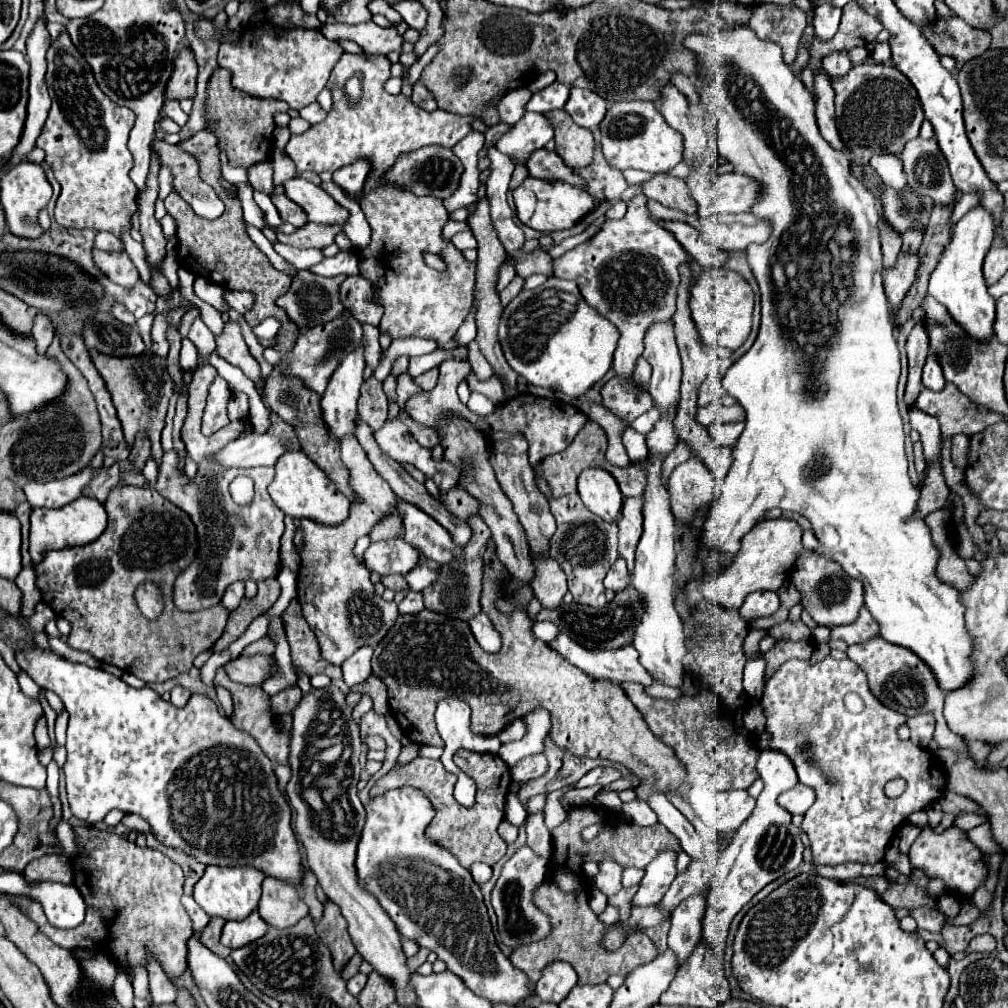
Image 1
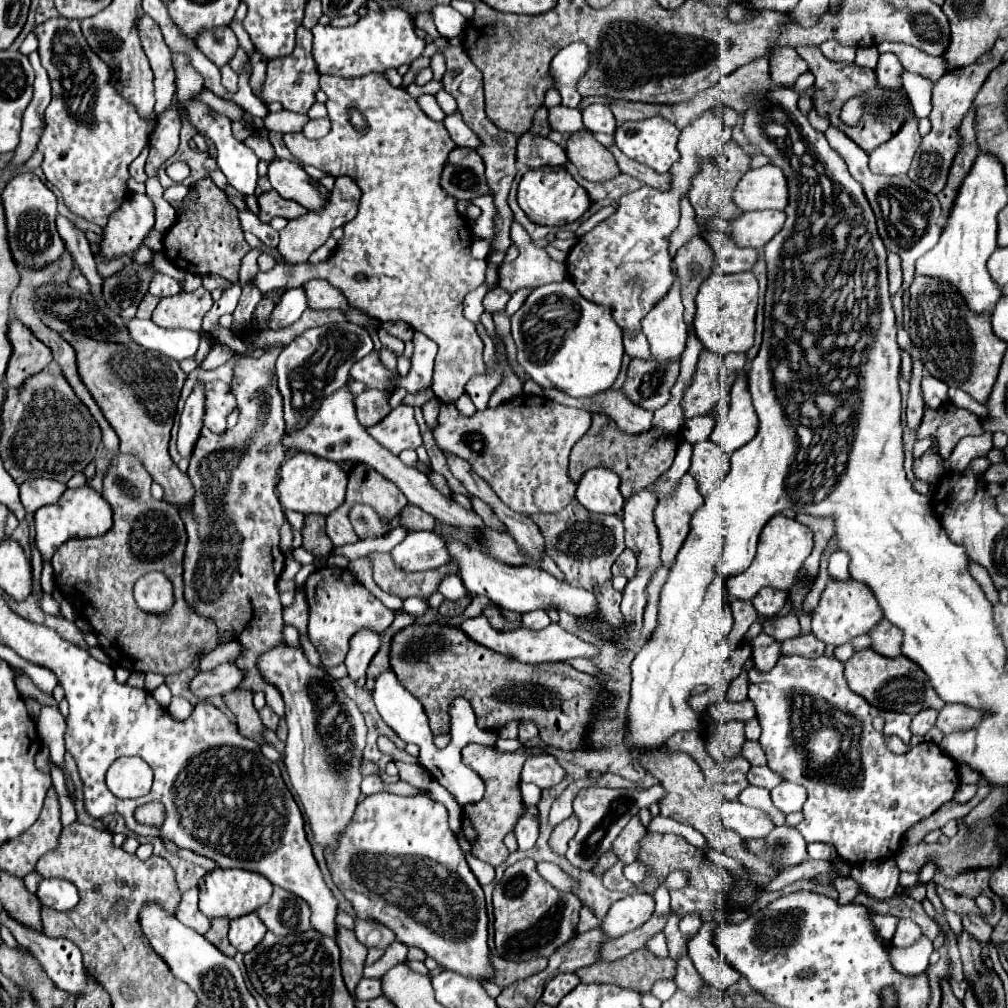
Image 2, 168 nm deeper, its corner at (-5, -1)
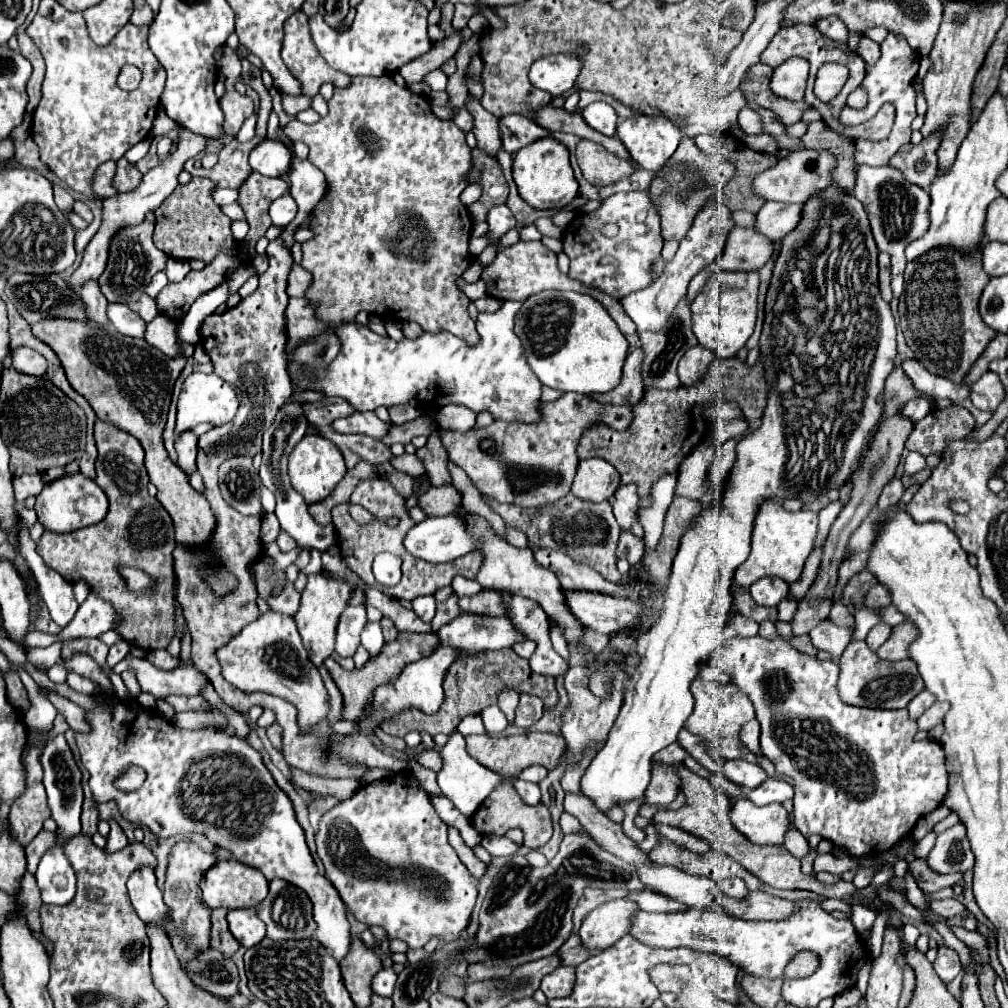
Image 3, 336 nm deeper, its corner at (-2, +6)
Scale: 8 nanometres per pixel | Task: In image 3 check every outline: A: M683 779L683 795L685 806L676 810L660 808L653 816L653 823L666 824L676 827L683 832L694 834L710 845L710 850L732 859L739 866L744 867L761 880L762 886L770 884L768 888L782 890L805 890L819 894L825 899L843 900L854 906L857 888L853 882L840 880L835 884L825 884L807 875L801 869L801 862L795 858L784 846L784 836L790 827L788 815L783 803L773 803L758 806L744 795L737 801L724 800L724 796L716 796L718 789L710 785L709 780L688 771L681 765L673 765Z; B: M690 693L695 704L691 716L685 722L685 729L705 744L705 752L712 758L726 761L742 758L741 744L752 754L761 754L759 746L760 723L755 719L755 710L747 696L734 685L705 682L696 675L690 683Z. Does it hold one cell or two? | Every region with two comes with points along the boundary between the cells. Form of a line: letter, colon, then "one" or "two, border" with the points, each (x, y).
A: two, border (733, 802), (729, 811), (729, 819), (741, 833), (753, 843), (782, 847)
B: two, border (754, 719), (749, 719), (740, 728), (739, 740), (741, 743)

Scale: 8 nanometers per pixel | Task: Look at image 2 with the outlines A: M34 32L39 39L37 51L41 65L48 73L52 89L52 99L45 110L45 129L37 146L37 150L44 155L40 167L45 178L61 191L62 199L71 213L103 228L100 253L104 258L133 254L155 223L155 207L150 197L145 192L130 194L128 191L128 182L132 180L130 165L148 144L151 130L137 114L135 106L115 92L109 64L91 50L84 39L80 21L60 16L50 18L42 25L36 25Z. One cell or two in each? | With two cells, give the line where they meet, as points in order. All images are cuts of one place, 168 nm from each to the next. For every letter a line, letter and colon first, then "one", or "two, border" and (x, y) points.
A: two, border (130, 194), (122, 205), (109, 216), (103, 228)

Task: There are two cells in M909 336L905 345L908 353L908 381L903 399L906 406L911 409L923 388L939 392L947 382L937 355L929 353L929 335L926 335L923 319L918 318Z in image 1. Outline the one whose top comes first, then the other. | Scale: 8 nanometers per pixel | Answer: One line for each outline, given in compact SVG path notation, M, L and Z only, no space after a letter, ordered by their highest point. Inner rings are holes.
M918 318L910 337L906 341L906 352L908 353L908 378L904 393L904 402L911 409L915 405L920 391L923 390L921 376L923 367L929 357L929 335L926 335L925 321Z
M929 353L921 376L922 387L939 392L942 391L946 383L942 373L941 363L937 360L937 355Z

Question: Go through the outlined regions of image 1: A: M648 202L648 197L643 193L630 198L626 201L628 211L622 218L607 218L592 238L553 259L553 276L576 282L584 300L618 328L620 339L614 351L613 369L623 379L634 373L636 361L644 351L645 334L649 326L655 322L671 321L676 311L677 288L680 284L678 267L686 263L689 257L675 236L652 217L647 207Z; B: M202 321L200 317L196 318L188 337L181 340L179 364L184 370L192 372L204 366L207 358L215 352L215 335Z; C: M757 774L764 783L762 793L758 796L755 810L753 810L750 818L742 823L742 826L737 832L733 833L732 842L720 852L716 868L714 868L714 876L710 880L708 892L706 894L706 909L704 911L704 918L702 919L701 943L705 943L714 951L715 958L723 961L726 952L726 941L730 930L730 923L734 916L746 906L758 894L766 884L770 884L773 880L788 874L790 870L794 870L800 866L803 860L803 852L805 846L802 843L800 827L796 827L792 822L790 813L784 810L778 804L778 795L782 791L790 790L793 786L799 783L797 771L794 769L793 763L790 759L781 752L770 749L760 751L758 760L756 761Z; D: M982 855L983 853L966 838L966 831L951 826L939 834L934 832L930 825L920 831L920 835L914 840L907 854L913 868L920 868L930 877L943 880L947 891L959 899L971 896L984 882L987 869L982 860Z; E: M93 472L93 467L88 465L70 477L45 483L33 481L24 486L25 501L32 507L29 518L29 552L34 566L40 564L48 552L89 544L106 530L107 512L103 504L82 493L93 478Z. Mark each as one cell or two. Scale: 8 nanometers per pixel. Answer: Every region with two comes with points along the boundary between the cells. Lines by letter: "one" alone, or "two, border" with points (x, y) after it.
A: one
B: two, border (188, 337), (198, 351), (199, 356), (196, 368)
C: one
D: one
E: two, border (83, 495), (60, 507), (46, 508), (36, 506), (32, 509)

